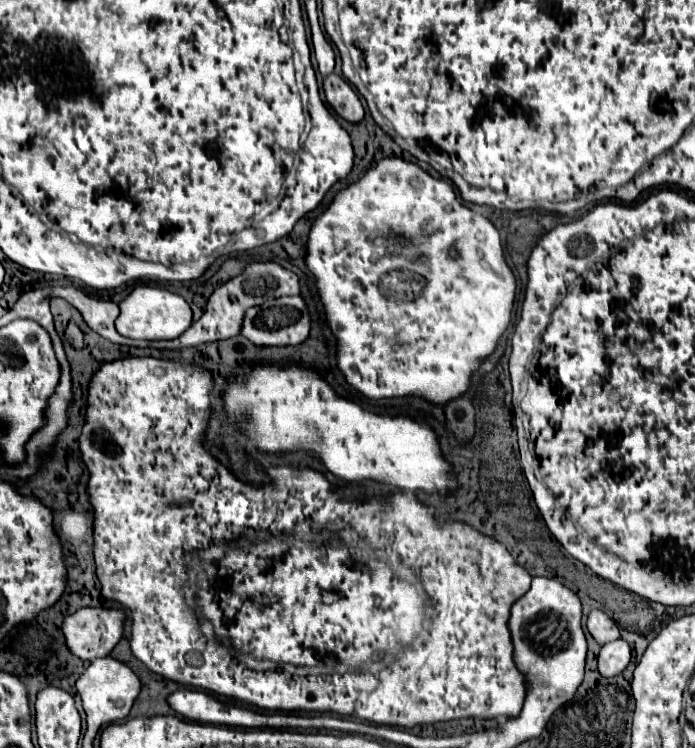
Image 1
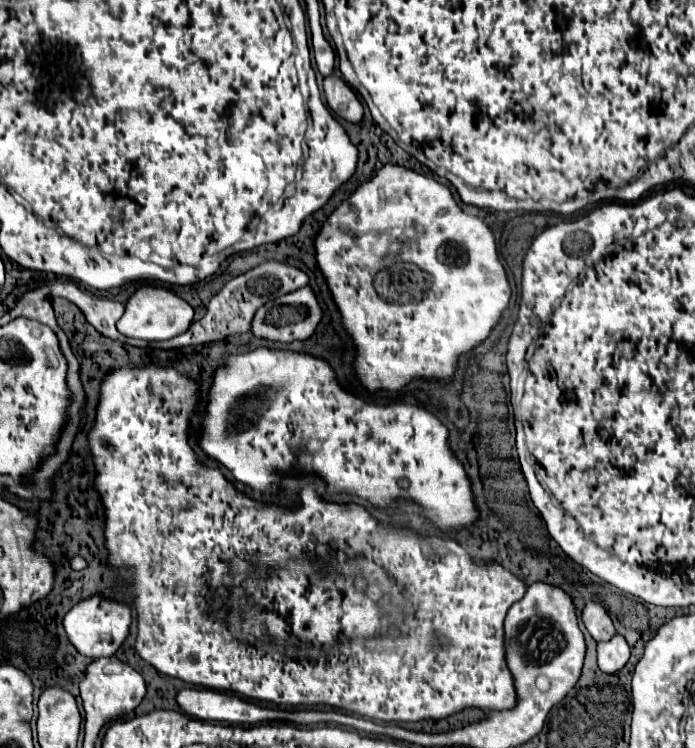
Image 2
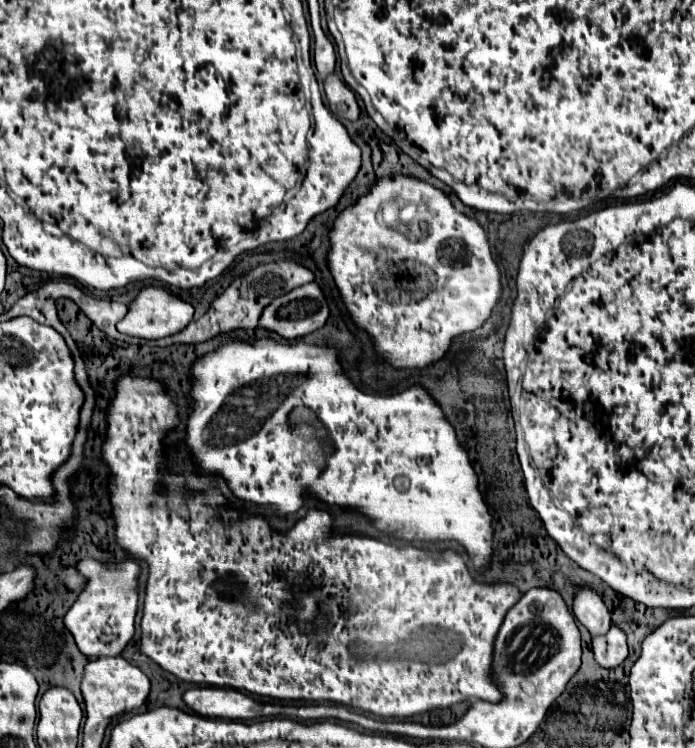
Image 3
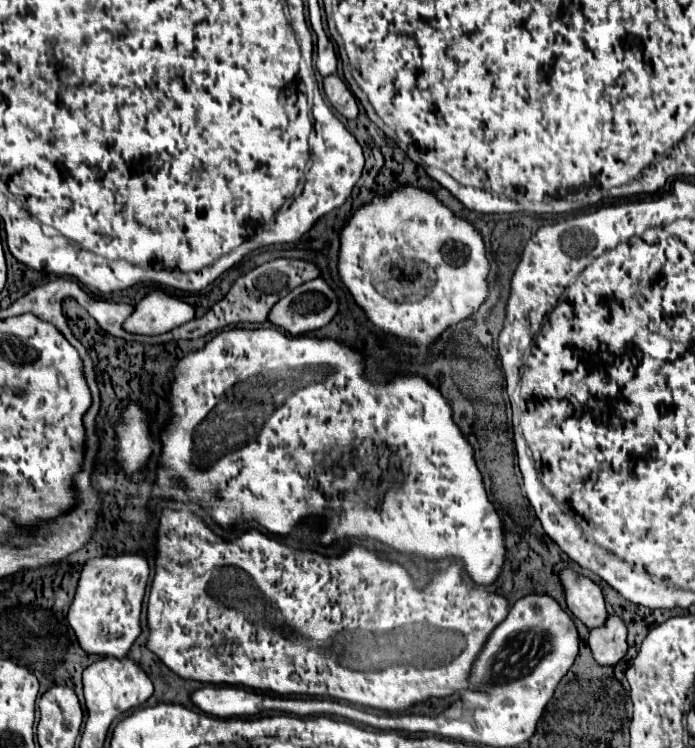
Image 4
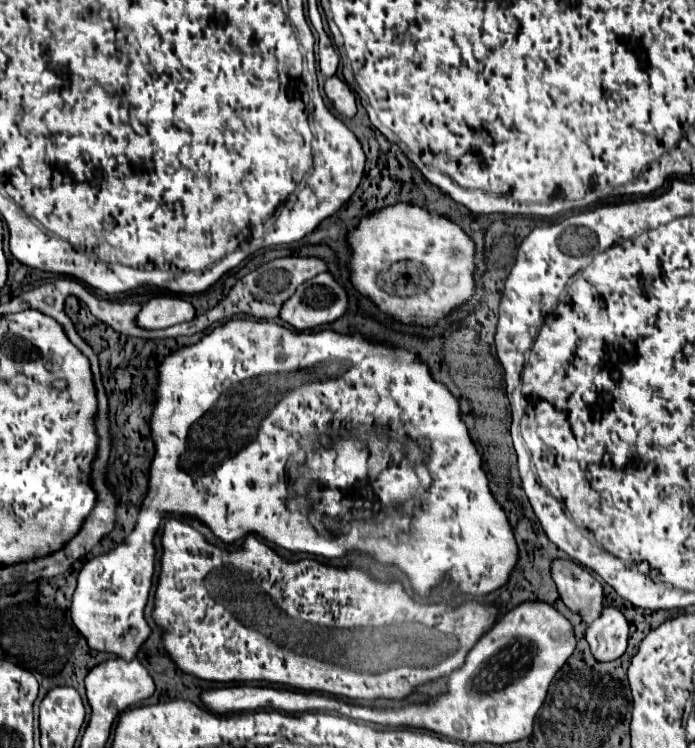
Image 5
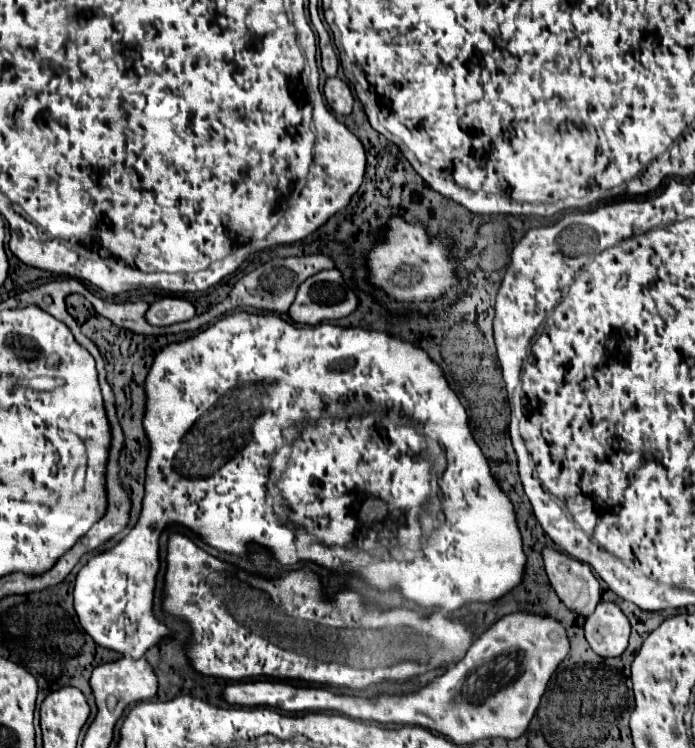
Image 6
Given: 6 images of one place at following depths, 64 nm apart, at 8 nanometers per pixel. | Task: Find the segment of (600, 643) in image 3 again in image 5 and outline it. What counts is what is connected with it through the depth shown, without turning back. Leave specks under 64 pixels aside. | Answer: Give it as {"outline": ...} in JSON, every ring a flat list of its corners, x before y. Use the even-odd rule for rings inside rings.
{"outline":[[604,608,602,616,586,628,586,640,598,662,612,662,626,652,628,622,616,608]]}

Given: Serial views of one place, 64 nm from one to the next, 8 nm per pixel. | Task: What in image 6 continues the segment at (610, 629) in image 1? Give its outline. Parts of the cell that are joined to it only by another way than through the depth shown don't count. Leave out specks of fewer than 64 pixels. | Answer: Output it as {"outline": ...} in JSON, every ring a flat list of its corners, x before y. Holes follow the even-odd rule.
{"outline":[[544,548,542,556,550,584,566,608,578,616,590,616,600,604,600,584,590,566,554,548]]}

